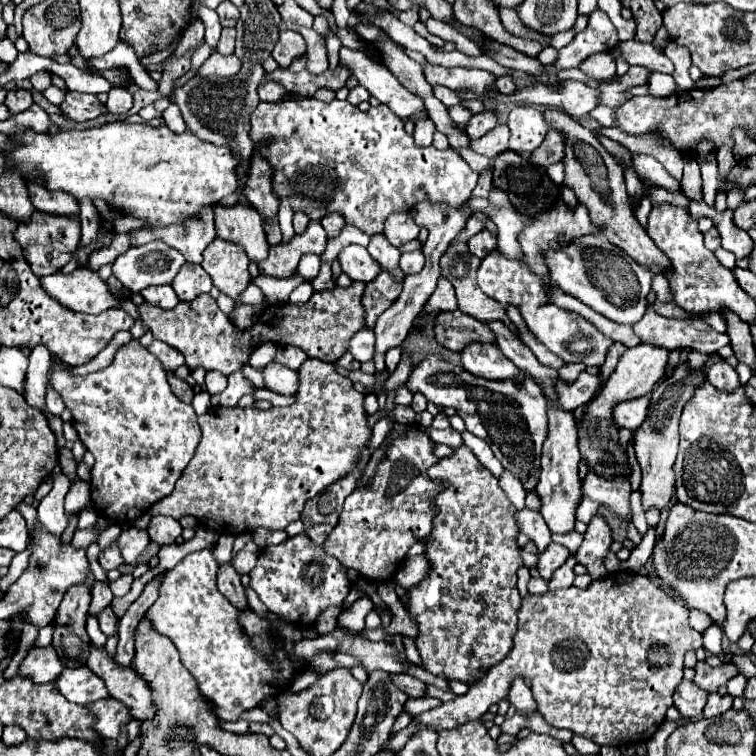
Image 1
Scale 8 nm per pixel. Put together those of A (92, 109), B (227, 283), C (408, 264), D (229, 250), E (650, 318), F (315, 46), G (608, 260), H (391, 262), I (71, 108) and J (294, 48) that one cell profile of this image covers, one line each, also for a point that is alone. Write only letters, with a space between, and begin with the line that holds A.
A I
B D
C
E
F
G
H
J

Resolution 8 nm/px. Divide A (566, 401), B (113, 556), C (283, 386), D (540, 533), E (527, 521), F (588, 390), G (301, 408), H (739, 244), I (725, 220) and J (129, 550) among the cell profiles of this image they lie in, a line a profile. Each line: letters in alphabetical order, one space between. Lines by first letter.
A F
B
C
D E
G
H I
J

